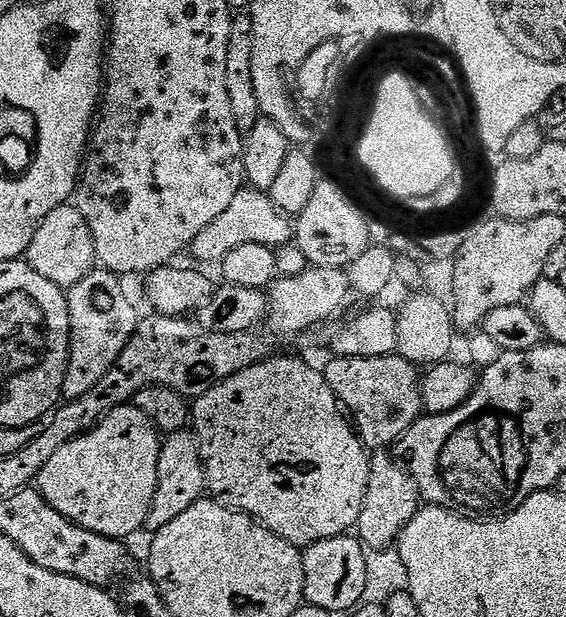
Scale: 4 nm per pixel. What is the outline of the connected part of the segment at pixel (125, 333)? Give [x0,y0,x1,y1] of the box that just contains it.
[63,266,141,401]

